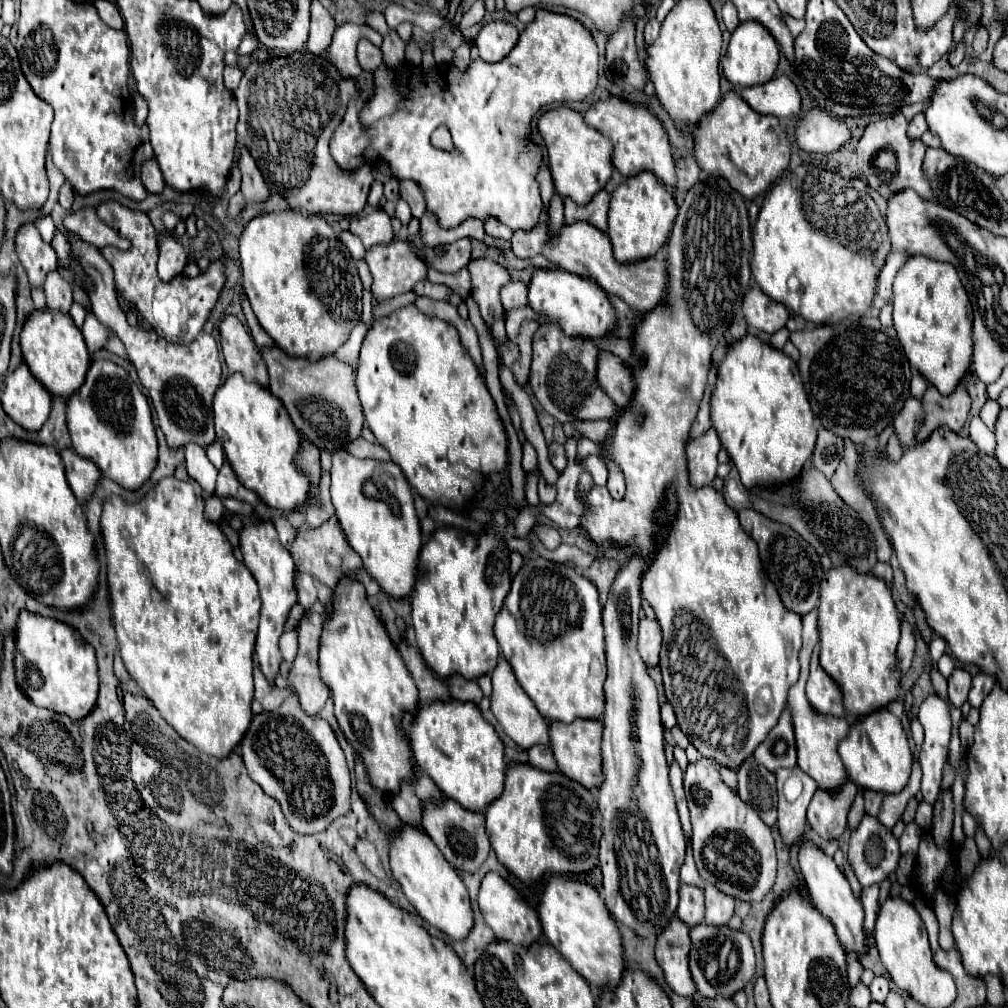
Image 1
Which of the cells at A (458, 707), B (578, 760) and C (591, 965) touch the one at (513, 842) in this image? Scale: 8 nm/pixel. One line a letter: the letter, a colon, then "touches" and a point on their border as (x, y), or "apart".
A: touches (503, 788)
B: touches (575, 781)
C: touches (563, 874)

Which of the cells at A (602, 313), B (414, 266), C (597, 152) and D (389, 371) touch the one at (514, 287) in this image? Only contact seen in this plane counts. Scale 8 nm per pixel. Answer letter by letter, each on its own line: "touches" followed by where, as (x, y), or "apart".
A: touches (526, 296)
B: apart
C: apart
D: apart

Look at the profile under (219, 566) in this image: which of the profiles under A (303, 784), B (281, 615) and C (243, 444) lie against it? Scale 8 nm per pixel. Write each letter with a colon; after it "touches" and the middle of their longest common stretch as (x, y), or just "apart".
A: touches (246, 732)
B: touches (260, 608)
C: apart

